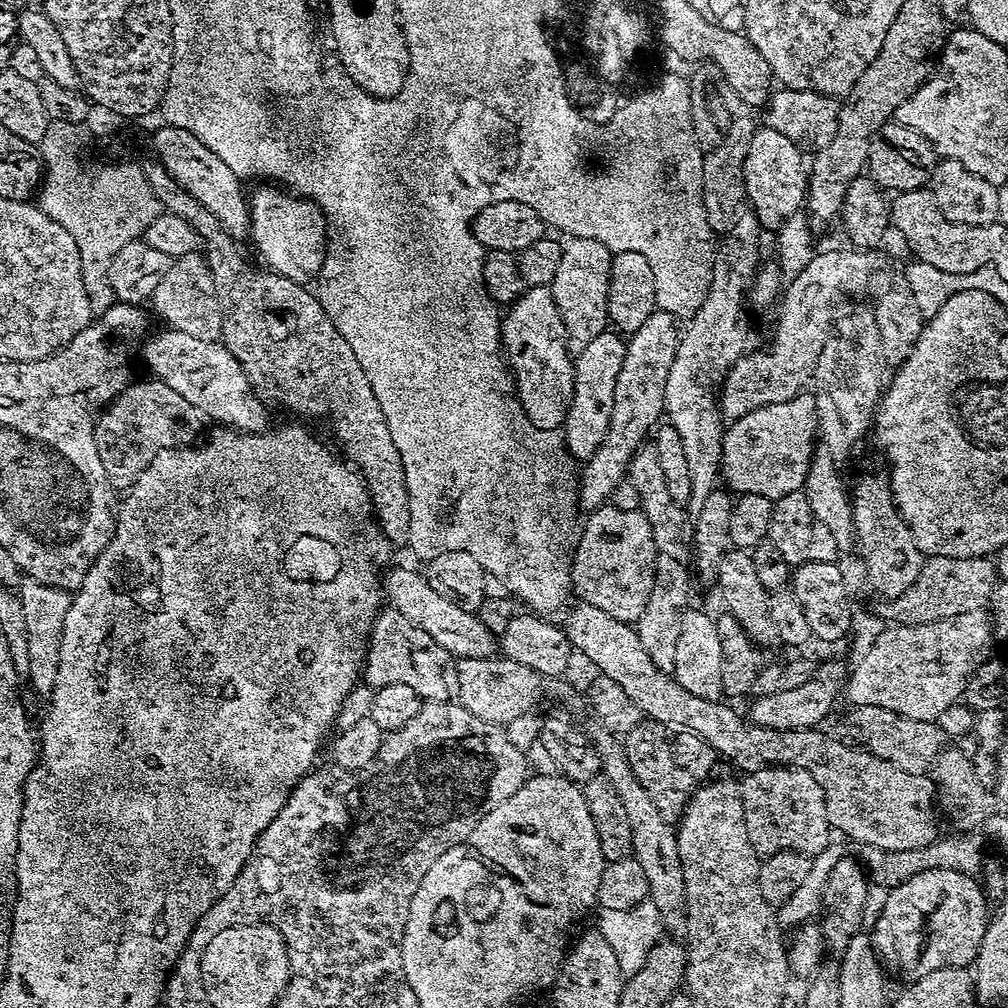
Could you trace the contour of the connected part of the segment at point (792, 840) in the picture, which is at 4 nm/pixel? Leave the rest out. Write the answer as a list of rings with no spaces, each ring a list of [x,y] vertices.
[[[769,766],[749,772],[743,778],[740,797],[746,834],[757,854],[769,858],[777,853],[799,853],[807,858],[816,858],[819,852],[827,850],[830,813],[814,778],[786,766]]]

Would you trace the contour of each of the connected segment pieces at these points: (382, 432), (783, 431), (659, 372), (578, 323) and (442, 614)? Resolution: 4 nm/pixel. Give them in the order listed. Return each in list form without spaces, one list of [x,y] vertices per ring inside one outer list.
[[[208,211],[208,216],[204,216],[204,237],[200,239],[200,243],[200,252],[207,262],[208,273],[211,274],[211,280],[214,282],[215,297],[218,298],[219,312],[223,318],[222,330],[220,331],[221,343],[241,364],[244,376],[246,376],[246,380],[248,380],[254,396],[264,405],[265,409],[272,410],[272,408],[284,407],[290,413],[296,414],[306,420],[328,420],[332,423],[333,432],[336,434],[339,442],[344,444],[343,457],[359,471],[365,484],[368,485],[373,511],[381,529],[392,538],[398,535],[400,537],[405,535],[408,530],[409,520],[409,491],[406,490],[405,470],[402,467],[401,455],[398,453],[397,446],[394,445],[394,438],[391,437],[390,428],[385,422],[382,406],[379,405],[378,398],[374,395],[373,387],[370,386],[370,380],[367,378],[365,370],[359,365],[358,358],[354,355],[354,350],[351,349],[350,344],[342,338],[342,334],[338,332],[337,327],[330,321],[330,316],[326,314],[319,297],[314,292],[313,294],[308,292],[305,285],[295,283],[292,279],[278,275],[271,270],[259,267],[257,267],[258,269],[254,268],[244,258],[240,250],[241,245],[232,236],[222,230],[221,223],[218,222],[210,211]]]
[[[803,392],[796,396],[792,400],[788,400],[785,403],[768,404],[766,407],[756,408],[754,411],[750,411],[744,416],[740,416],[739,419],[733,421],[727,430],[723,433],[722,439],[722,462],[721,462],[721,479],[723,483],[728,483],[727,489],[736,493],[737,495],[752,495],[752,496],[762,496],[773,502],[780,500],[786,496],[797,495],[806,485],[806,480],[808,474],[813,465],[812,454],[814,452],[814,440],[816,444],[816,439],[819,431],[818,423],[818,398],[810,392]]]
[[[643,324],[637,332],[626,340],[626,351],[622,370],[614,388],[614,410],[610,418],[608,432],[600,443],[600,448],[582,468],[582,504],[588,510],[596,510],[611,497],[617,484],[627,473],[629,463],[637,455],[644,435],[652,428],[652,423],[662,416],[664,409],[664,380],[671,363],[674,362],[678,343],[678,328],[672,324]]]
[[[572,238],[567,242],[569,244],[565,246],[564,253],[559,253],[550,291],[558,314],[562,314],[569,341],[573,345],[583,346],[598,338],[609,327],[608,291],[614,254],[596,240]]]
[[[400,571],[398,576],[386,584],[386,600],[396,607],[396,612],[404,620],[412,623],[411,627],[418,632],[424,632],[439,648],[445,648],[448,655],[453,658],[461,656],[464,660],[480,660],[476,662],[488,662],[495,652],[498,652],[498,640],[493,636],[490,630],[486,630],[486,626],[480,621],[479,615],[471,612],[464,612],[458,606],[454,606],[446,598],[442,598],[437,594],[435,588],[427,579],[424,580],[416,572]]]

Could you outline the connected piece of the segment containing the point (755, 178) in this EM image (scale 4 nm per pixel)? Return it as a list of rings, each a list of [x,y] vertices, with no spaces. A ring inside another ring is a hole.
[[[764,126],[752,135],[744,163],[744,195],[761,229],[768,231],[769,228],[773,234],[779,233],[789,227],[795,221],[792,219],[805,207],[810,168],[806,160],[804,164],[803,155],[800,145],[777,130]]]

